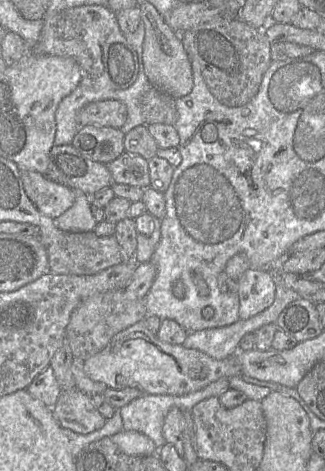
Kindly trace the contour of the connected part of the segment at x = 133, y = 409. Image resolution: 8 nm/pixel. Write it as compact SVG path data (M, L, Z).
M208 388L200 393L189 393L181 397L142 393L120 408L123 430L137 431L146 435L158 450L166 443L162 428L167 413L173 407L179 408L182 412L191 412L200 401L219 397L224 392L220 388Z

